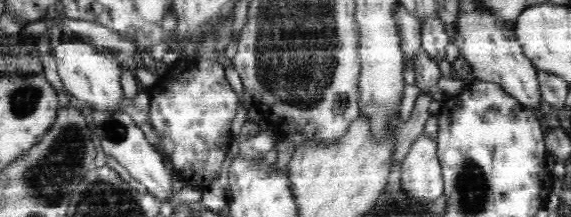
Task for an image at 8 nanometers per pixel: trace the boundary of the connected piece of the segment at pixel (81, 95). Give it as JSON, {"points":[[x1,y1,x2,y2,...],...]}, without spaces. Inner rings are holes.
{"points":[[78,40,59,42,59,45,54,48,54,58,64,88,79,102,87,103,99,110,120,109,121,99,124,97,121,89,123,66,111,53]]}

